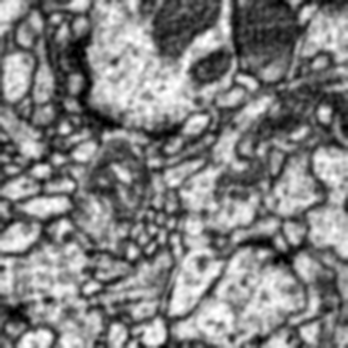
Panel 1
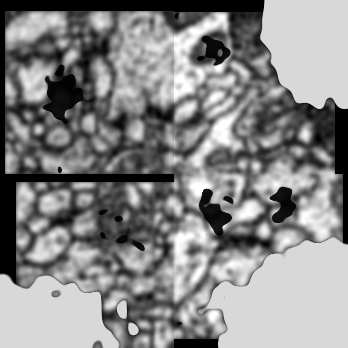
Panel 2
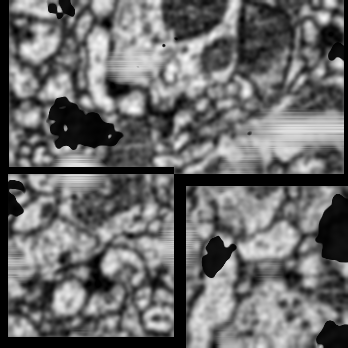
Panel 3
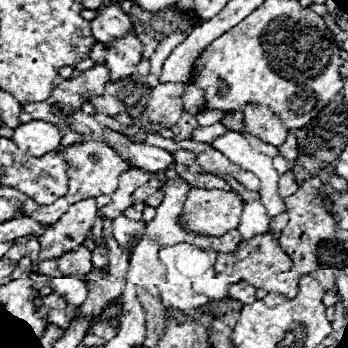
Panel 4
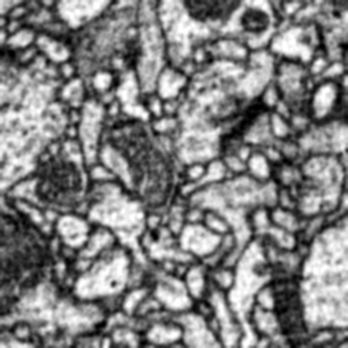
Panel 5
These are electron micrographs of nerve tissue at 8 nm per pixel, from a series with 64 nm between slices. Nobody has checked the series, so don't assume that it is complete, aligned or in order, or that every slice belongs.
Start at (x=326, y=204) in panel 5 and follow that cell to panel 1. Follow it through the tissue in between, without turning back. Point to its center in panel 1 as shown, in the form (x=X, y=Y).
(x=295, y=192)

